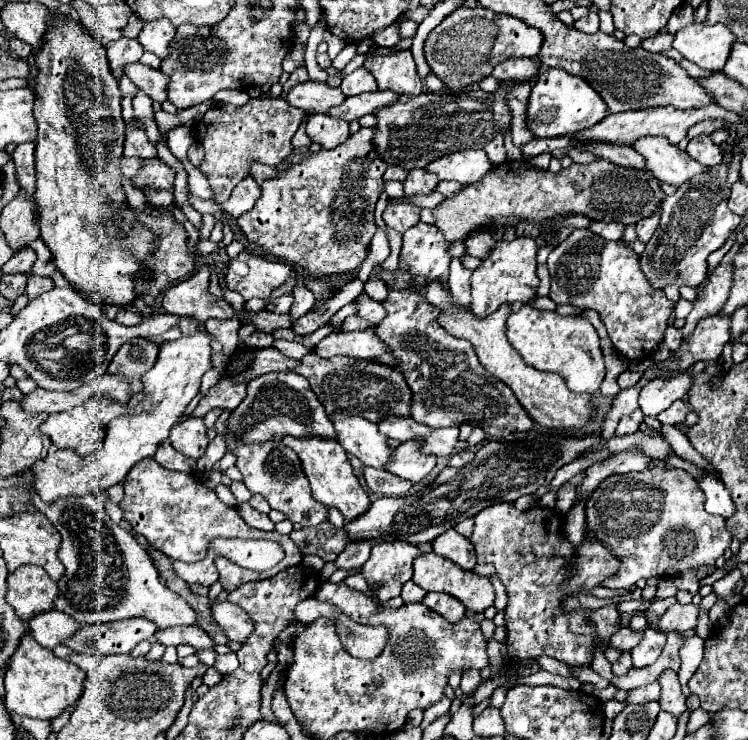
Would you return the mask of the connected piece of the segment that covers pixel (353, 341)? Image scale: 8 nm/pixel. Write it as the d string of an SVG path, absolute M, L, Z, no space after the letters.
M374 328L356 330L356 332L338 332L330 334L316 344L316 354L322 358L332 356L354 356L354 358L378 358L386 354L388 346L376 336Z

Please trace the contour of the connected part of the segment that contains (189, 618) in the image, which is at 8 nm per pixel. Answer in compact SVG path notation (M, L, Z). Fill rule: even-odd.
M94 494L82 498L70 496L56 504L44 504L38 496L32 496L32 502L62 534L58 558L66 572L58 582L60 596L54 602L56 610L80 624L102 624L136 616L156 622L158 628L196 624L196 610L166 588L148 552L130 532L108 518L108 512Z

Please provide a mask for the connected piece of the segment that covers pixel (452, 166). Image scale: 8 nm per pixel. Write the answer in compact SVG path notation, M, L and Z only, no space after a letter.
M484 150L454 152L452 156L444 156L428 164L428 170L434 172L440 180L456 180L462 184L482 180L492 168L494 164L490 164L490 158Z

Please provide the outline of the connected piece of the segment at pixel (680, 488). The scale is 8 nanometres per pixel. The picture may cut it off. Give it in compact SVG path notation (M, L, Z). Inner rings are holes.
M650 468L644 472L628 472L624 476L608 476L596 492L586 502L586 526L596 532L598 540L602 540L618 558L620 570L604 580L608 588L630 588L640 578L648 580L650 576L672 578L684 570L694 568L716 568L716 560L730 548L732 536L724 528L722 516L712 516L704 510L704 494L700 492L696 480L680 468Z

